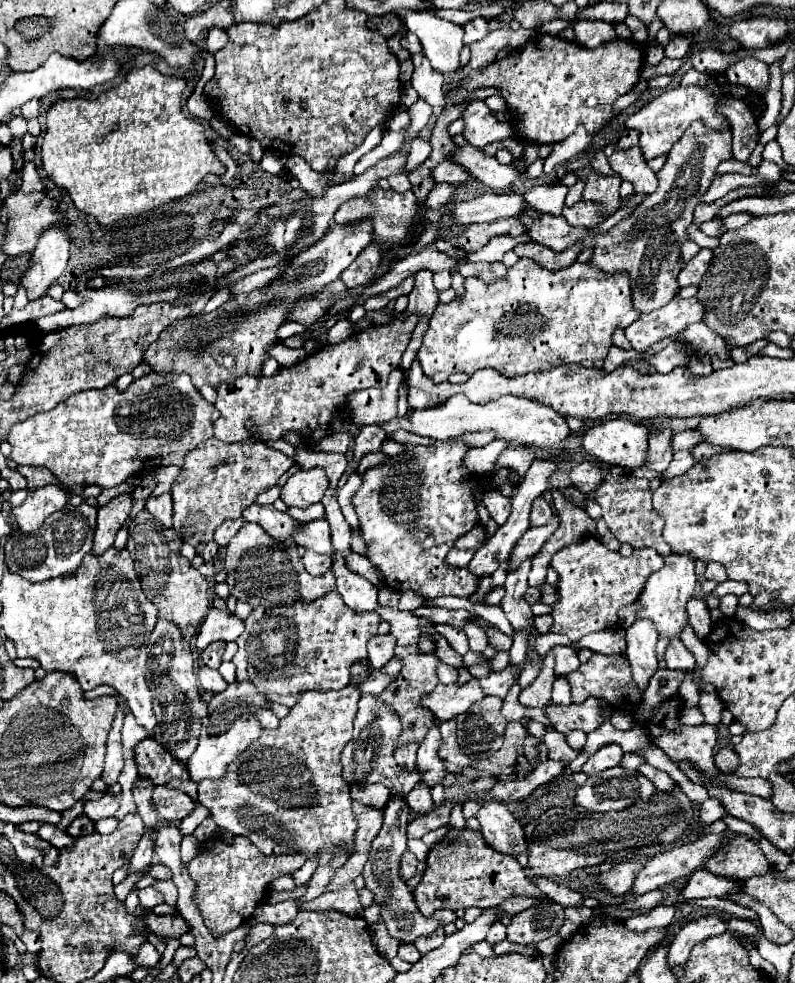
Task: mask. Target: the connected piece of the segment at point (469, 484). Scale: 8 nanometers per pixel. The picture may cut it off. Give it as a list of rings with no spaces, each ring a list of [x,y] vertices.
[[[436,441],[434,445],[406,445],[406,451],[384,459],[380,465],[370,467],[362,475],[360,489],[352,495],[352,505],[360,519],[362,537],[366,541],[366,557],[384,575],[388,587],[396,591],[414,591],[424,599],[454,595],[472,597],[478,591],[480,579],[468,571],[468,567],[452,567],[446,563],[448,551],[454,547],[462,533],[470,531],[478,523],[476,501],[492,489],[492,477],[480,477],[464,467],[464,457],[470,445],[464,441]]]

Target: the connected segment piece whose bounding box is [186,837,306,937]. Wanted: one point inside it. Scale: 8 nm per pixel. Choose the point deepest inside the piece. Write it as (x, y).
(231, 880)

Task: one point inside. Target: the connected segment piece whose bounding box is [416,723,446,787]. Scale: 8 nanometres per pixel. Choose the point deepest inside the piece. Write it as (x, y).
(431, 765)

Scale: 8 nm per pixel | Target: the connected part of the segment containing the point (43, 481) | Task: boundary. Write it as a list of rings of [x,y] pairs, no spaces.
[[[16,467],[16,471],[26,477],[30,491],[46,487],[46,485],[56,485],[56,487],[64,489],[62,483],[58,483],[58,479],[54,479],[54,475],[50,475],[50,471],[42,469],[42,467]]]

